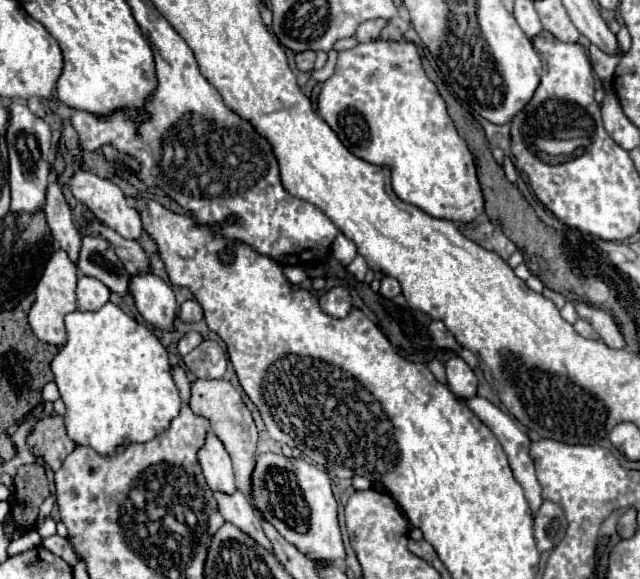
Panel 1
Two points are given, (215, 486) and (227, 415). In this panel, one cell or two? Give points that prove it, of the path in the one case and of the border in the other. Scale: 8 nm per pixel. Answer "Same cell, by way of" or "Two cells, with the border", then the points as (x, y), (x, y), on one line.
Two cells, with the border (211, 431), (216, 434), (220, 442), (224, 444), (224, 448), (228, 451), (232, 461), (237, 491)

